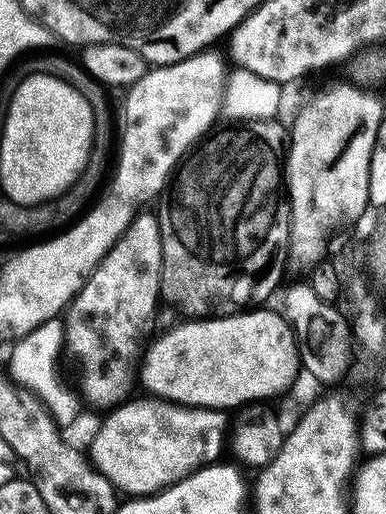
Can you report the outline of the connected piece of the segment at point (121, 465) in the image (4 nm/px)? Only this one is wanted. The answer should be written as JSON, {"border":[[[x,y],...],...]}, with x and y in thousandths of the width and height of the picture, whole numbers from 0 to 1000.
{"border":[[[334,776],[298,790],[272,809],[282,811],[262,823],[259,837],[238,858],[238,881],[233,879],[236,903],[288,944],[298,944],[313,961],[381,967],[396,959],[417,959],[420,953],[461,942],[510,912],[552,903],[567,891],[560,887],[567,885],[570,872],[578,866],[583,872],[585,866],[578,802],[479,792],[422,776],[352,778]]]}

